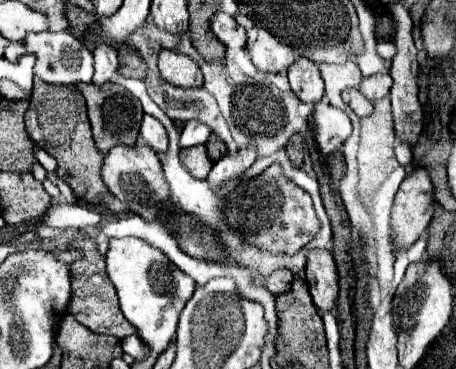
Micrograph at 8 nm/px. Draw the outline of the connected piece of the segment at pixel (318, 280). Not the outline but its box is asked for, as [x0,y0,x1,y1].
[306,251,338,311]

